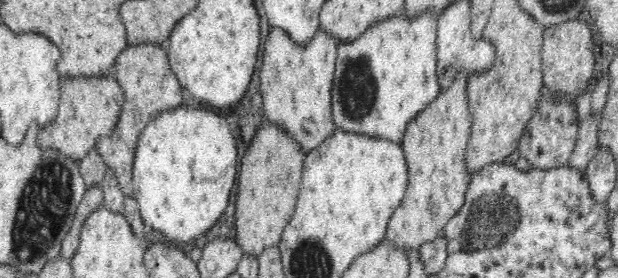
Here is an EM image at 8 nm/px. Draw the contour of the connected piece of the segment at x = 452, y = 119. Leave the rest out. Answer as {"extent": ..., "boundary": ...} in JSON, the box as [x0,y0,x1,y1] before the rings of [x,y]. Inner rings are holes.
{"extent":[387,73,472,251],"boundary":[[[458,73],[452,85],[440,89],[434,101],[406,125],[402,148],[409,173],[407,187],[387,227],[387,238],[396,249],[419,251],[422,245],[443,234],[450,218],[464,205],[470,183],[465,161],[472,125],[466,85],[466,74]]]}

